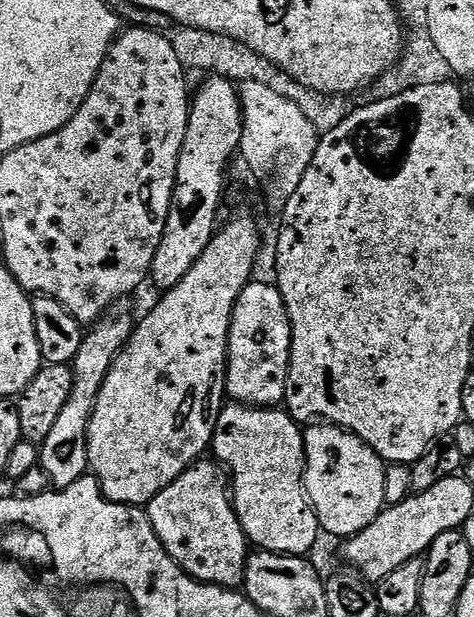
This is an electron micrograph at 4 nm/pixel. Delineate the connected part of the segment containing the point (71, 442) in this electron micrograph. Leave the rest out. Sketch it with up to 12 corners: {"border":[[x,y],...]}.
{"border":[[132,320],[83,335],[68,403],[40,445],[50,488],[87,475],[88,426]]}

